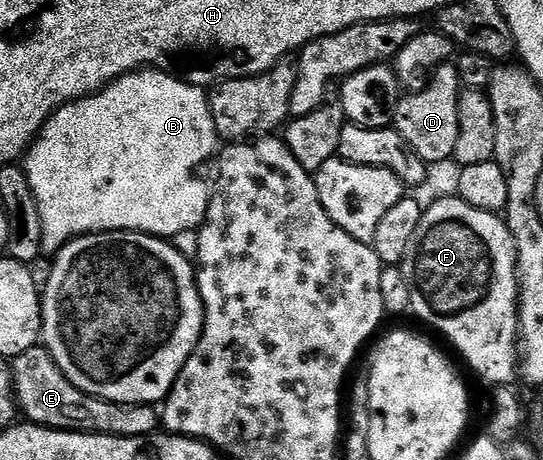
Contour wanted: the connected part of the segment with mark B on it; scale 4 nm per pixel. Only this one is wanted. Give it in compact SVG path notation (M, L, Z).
M145 67L134 73L127 73L125 77L119 77L99 93L91 93L88 97L79 97L76 101L69 101L61 109L49 117L48 122L40 128L39 135L35 141L28 146L22 157L22 168L28 176L30 187L34 191L34 199L38 203L38 211L42 219L42 243L41 250L45 254L55 255L67 241L73 241L76 237L84 237L87 233L114 233L123 231L125 233L148 233L151 237L162 237L171 239L178 235L178 231L199 230L204 222L204 216L208 210L208 199L210 196L209 182L195 177L192 172L207 159L215 154L218 149L218 138L214 119L208 102L209 94L201 86L191 85L188 81L182 81L179 77L166 73L155 67Z

